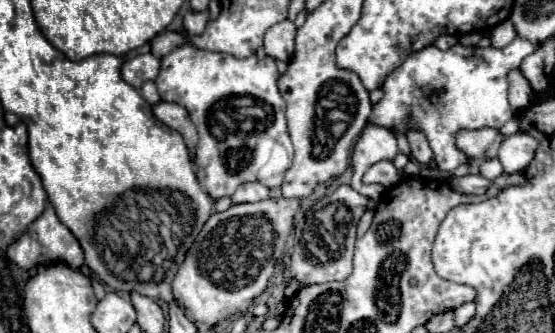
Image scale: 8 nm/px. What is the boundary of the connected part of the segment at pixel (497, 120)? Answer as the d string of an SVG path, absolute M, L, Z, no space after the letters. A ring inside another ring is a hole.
M520 36L514 38L504 48L466 48L462 44L456 44L448 50L438 50L436 46L424 48L422 52L410 54L398 72L394 76L386 78L386 84L382 86L384 96L380 102L372 106L372 114L368 118L368 124L388 128L394 134L406 134L408 130L420 130L424 132L432 152L434 160L440 170L452 172L454 168L468 162L468 156L456 148L456 134L460 130L480 130L480 128L502 128L504 122L512 118L512 108L508 104L508 74L516 68L520 68L522 60L538 50L538 44L532 44Z

